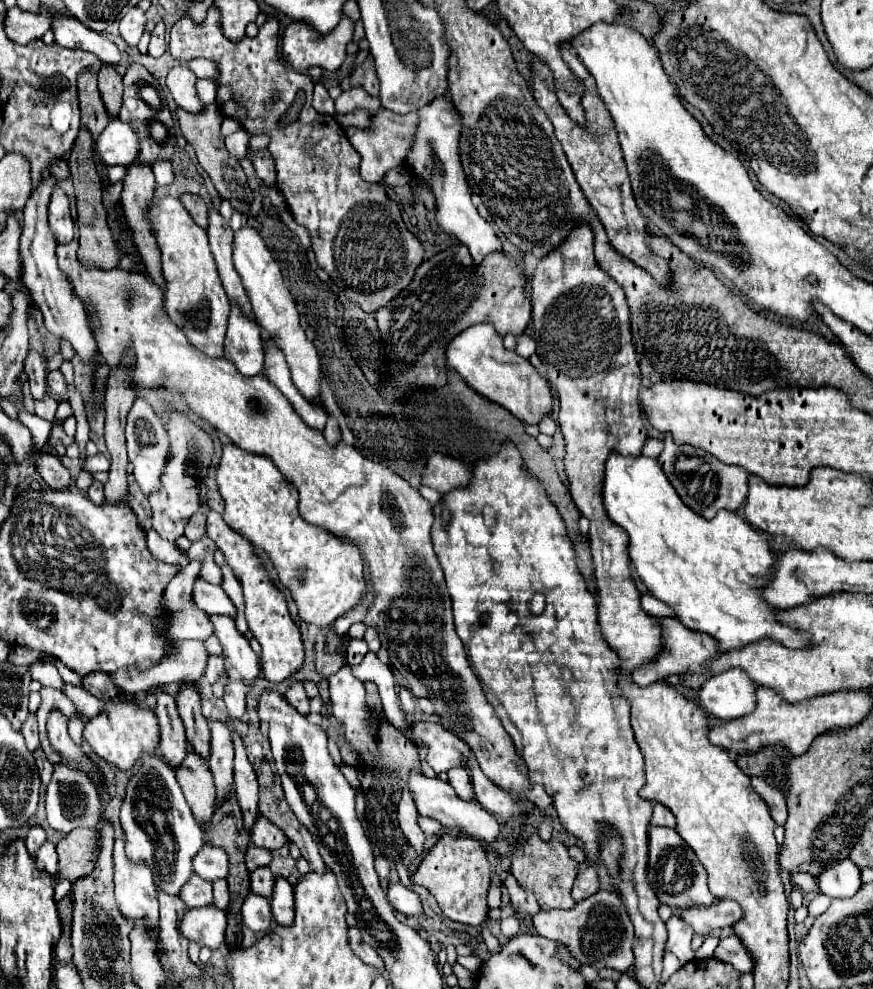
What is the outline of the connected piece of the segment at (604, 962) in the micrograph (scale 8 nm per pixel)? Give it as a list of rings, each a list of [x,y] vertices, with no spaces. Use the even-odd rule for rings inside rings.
[[[596,891],[594,895],[576,903],[570,911],[540,911],[532,917],[534,929],[540,937],[562,943],[582,963],[594,969],[610,967],[614,971],[628,971],[634,965],[634,923],[624,907],[624,899],[616,891]]]

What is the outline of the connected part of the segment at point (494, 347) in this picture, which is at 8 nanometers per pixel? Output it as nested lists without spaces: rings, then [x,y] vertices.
[[[478,323],[456,335],[446,347],[446,365],[462,375],[462,379],[490,401],[506,407],[514,417],[526,423],[538,423],[538,419],[552,409],[550,383],[536,373],[528,359],[514,351],[506,351],[502,337],[492,323]]]

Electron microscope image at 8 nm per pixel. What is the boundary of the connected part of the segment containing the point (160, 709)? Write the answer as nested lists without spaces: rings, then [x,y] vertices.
[[[156,687],[154,695],[156,695],[156,717],[160,723],[158,751],[172,767],[176,767],[178,763],[182,763],[182,759],[186,755],[186,747],[188,747],[188,741],[184,735],[184,725],[178,717],[174,697],[168,695],[162,687]]]

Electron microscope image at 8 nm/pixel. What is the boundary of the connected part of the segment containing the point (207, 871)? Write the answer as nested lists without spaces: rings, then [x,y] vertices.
[[[204,845],[194,855],[194,871],[208,881],[226,877],[228,875],[228,855],[226,855],[226,851],[212,847],[212,845]]]

